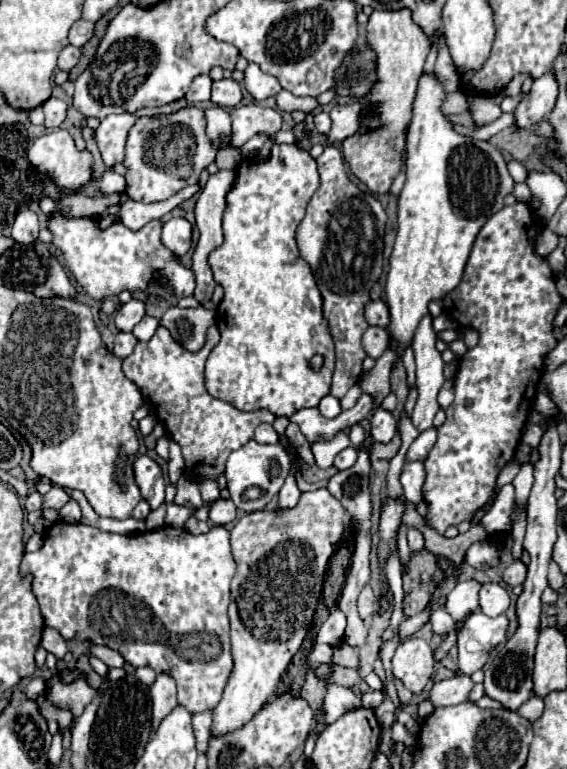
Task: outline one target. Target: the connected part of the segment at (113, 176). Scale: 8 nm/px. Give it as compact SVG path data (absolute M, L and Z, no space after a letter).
M107 170L107 172L101 176L99 186L101 186L101 190L103 190L105 194L115 194L115 192L125 192L127 182L125 182L125 176L121 176L121 174L113 172L113 170Z

